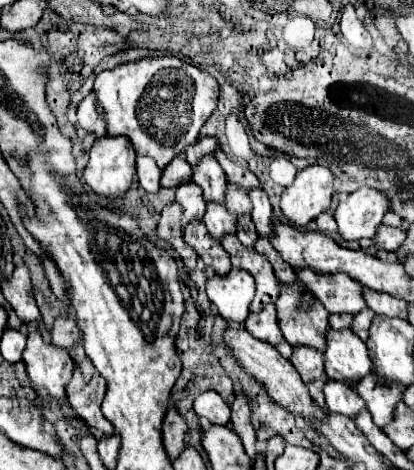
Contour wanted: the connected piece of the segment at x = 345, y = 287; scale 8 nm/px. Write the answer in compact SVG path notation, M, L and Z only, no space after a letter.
M298 271L298 277L322 301L328 313L356 315L366 309L362 285L344 273L320 277L312 271Z

